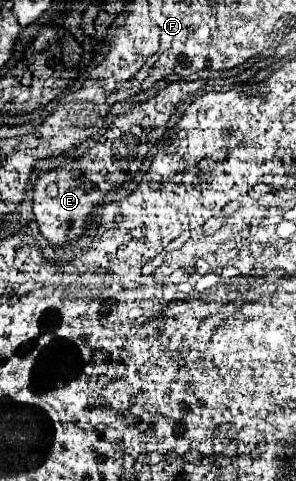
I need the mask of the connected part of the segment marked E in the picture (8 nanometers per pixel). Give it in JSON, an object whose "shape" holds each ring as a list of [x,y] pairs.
{"shape":[[[197,80],[169,82],[151,100],[133,104],[129,112],[119,114],[113,120],[113,124],[105,130],[105,134],[97,138],[95,144],[83,156],[65,158],[61,166],[41,172],[31,188],[33,213],[41,234],[53,246],[61,246],[63,242],[69,242],[75,236],[79,236],[89,222],[87,216],[93,214],[93,206],[103,202],[103,194],[113,186],[133,180],[133,174],[141,166],[141,160],[147,156],[149,146],[155,144],[161,138],[163,130],[167,128],[169,116],[175,112],[175,106],[199,88],[201,86],[197,84]]]}

